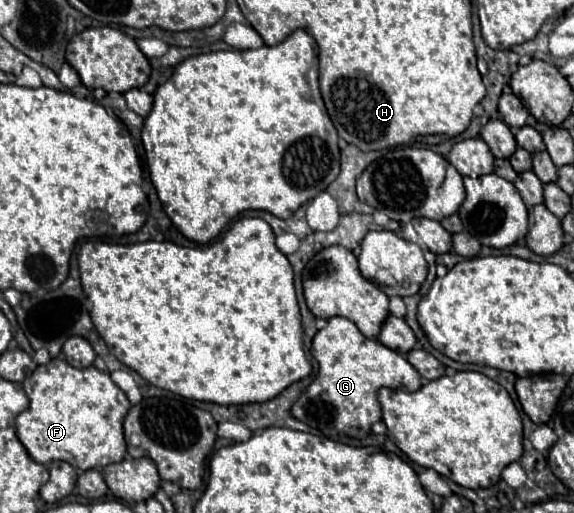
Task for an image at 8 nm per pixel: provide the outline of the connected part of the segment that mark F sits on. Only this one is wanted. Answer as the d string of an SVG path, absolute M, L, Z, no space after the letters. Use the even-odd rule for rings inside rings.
M52 359L46 365L36 367L34 375L22 383L30 405L16 417L16 433L30 457L42 465L50 461L66 461L78 469L102 469L110 463L126 457L126 441L122 421L132 407L126 393L110 379L108 371L98 371L94 365L78 369L62 359Z

